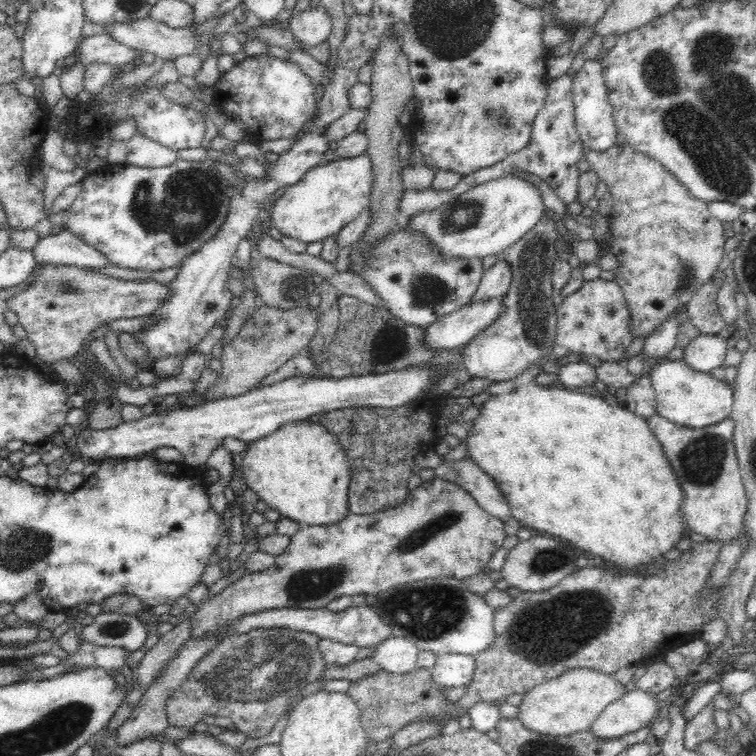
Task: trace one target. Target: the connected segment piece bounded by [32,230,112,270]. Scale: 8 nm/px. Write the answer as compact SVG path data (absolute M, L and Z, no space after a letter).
M68 230L42 238L32 252L37 264L71 265L92 270L112 265L102 252L85 244Z

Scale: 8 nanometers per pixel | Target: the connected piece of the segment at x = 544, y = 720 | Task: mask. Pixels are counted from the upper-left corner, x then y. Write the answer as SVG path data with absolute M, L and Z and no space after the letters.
M586 668L571 669L556 679L540 684L526 692L522 704L519 706L518 719L523 722L524 727L533 732L546 736L569 736L576 732L589 730L594 721L598 720L598 716L626 692L626 686L617 681L615 676Z

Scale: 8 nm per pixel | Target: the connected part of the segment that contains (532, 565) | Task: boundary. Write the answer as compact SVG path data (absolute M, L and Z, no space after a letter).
M533 533L528 540L519 541L512 549L508 551L508 556L501 574L503 579L510 584L512 592L538 592L545 591L556 586L568 574L576 570L576 550L572 544L566 540L556 538L546 538Z

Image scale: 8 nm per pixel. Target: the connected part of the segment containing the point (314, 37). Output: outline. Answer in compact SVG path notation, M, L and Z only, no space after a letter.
M319 4L317 8L308 6L293 18L289 18L285 27L302 44L316 46L323 40L326 41L330 32L330 19L326 9Z

